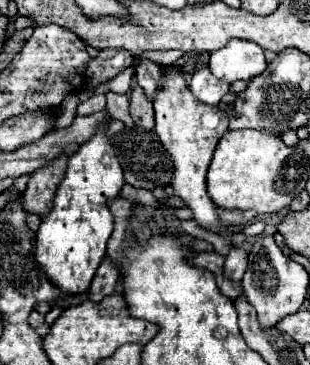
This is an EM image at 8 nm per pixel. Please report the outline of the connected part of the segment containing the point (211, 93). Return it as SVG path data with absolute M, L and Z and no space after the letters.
M204 66L204 68L198 68L196 74L192 74L190 90L198 102L208 106L218 106L222 96L230 90L230 84L212 76L210 70Z

